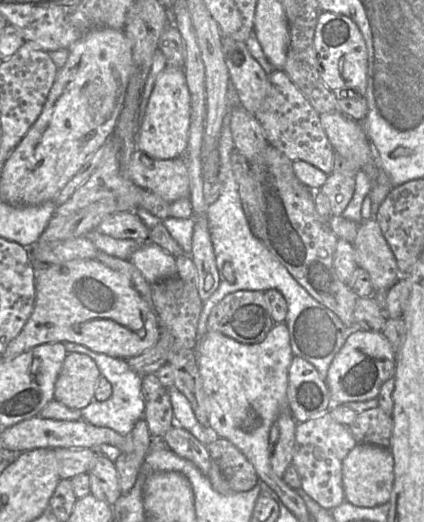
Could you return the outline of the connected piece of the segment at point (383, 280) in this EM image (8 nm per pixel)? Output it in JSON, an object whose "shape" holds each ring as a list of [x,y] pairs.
{"shape":[[[376,219],[362,220],[353,245],[357,264],[369,273],[375,292],[401,276],[396,258]]]}

